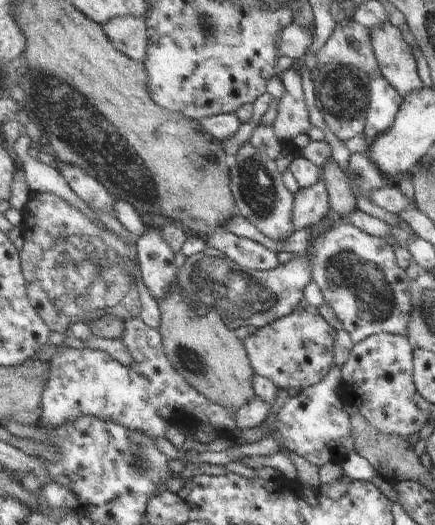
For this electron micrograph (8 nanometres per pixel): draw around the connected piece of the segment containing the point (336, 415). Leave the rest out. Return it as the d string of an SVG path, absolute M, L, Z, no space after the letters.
M340 367L332 368L323 376L320 382L314 383L312 386L303 388L297 396L287 398L276 415L276 430L273 434L268 435L278 442L282 442L284 446L293 454L303 458L316 467L321 467L326 463L340 464L349 454L354 453L352 450L352 439L349 433L348 417L342 410L342 404L336 395L336 387L340 385Z

